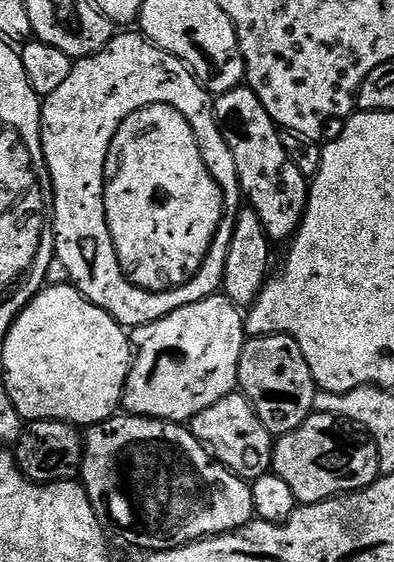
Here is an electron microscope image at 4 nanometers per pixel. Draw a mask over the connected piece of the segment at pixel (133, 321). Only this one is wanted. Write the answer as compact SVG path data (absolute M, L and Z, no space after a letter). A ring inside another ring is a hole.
M140 33L114 34L103 50L90 55L88 59L74 62L73 72L67 77L67 81L63 81L63 85L59 85L55 93L44 96L40 133L45 164L49 167L49 176L53 182L51 218L55 236L55 259L58 264L65 266L65 271L69 274L68 282L85 298L106 311L122 327L136 329L153 323L156 319L162 319L164 315L170 315L183 305L203 301L207 296L218 294L222 290L227 249L231 245L237 212L243 203L243 192L237 178L233 148L229 147L221 136L221 129L211 106L210 92L202 87L197 76L185 66L184 61L159 49ZM157 107L168 107L188 122L201 166L209 176L209 183L217 187L217 199L221 199L221 215L217 215L217 227L213 227L213 235L209 235L209 247L205 247L201 263L193 267L193 275L189 275L185 283L173 283L173 287L145 287L145 283L137 283L137 279L133 279L133 275L125 271L125 263L117 263L117 255L121 255L121 251L117 251L117 235L113 235L113 227L109 227L107 157L111 157L111 150L120 136L120 129L127 125L129 118Z

